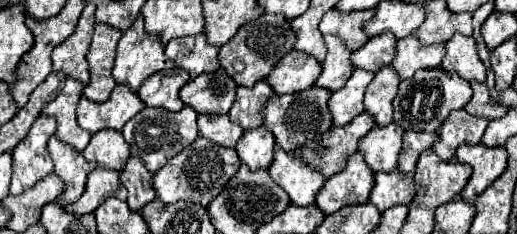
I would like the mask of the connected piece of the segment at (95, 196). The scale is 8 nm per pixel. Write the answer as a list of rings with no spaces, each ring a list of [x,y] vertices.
[[[93,169],[87,177],[87,187],[85,193],[79,197],[79,201],[67,205],[65,209],[69,209],[69,213],[77,213],[77,215],[87,215],[93,213],[107,197],[119,197],[125,199],[127,193],[119,183],[119,173],[113,169]]]

